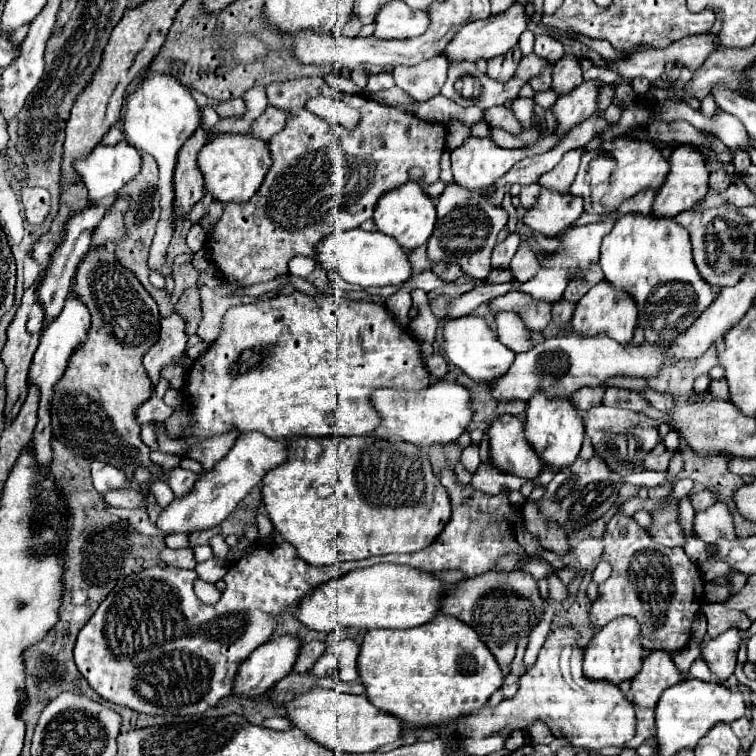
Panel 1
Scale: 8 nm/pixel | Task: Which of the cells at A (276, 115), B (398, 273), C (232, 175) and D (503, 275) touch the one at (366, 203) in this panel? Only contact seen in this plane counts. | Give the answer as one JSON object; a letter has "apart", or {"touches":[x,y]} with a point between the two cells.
{"A":{"touches":[286,121]},"B":{"touches":[318,245]},"C":{"touches":[260,183]},"D":"apart"}

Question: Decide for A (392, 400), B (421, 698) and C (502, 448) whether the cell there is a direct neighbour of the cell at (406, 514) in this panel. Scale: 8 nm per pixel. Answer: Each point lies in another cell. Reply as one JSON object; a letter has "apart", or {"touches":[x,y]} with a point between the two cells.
{"A":{"touches":[397,439]},"B":"apart","C":"apart"}

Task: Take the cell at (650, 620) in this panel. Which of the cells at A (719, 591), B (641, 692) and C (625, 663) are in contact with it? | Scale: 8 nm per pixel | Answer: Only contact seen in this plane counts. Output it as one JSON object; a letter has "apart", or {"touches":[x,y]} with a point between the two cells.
{"A":{"touches":[703,591]},"B":{"touches":[662,649]},"C":{"touches":[637,621]}}

